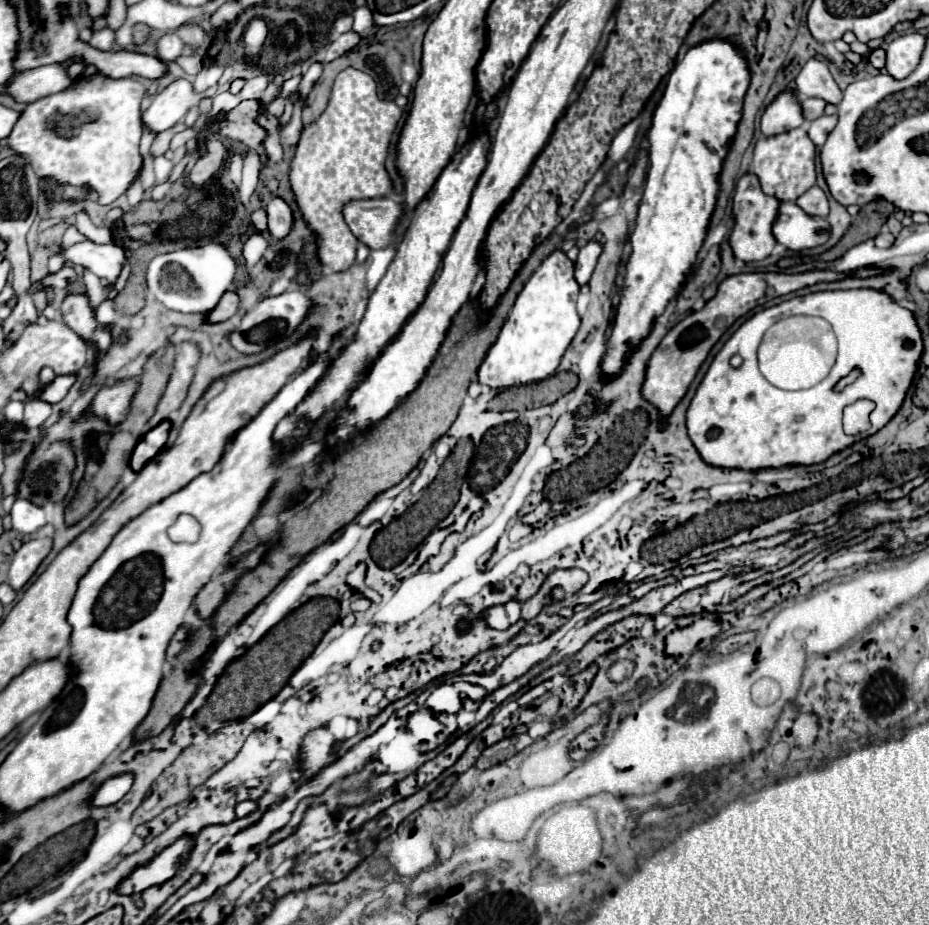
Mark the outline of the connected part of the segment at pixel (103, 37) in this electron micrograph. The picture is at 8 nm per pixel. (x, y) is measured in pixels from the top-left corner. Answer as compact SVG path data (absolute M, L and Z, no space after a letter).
M100 30L92 34L92 46L98 50L112 50L114 44L114 32L112 30Z

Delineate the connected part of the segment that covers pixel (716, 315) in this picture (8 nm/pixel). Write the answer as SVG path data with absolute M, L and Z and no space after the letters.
M858 268L854 272L836 272L836 270L810 270L802 274L782 274L782 272L750 272L750 274L734 274L720 282L718 292L712 300L706 302L706 306L700 312L692 312L682 322L678 322L660 342L656 352L652 354L648 362L648 374L646 382L642 386L642 396L656 404L660 408L662 418L666 418L674 406L682 400L686 394L690 382L694 380L698 368L706 360L712 346L720 340L720 336L726 332L728 326L732 326L740 316L750 312L756 306L762 306L774 298L786 296L790 292L796 292L804 286L812 286L816 282L836 282L844 278L868 278L872 274L884 274L888 270L880 268Z

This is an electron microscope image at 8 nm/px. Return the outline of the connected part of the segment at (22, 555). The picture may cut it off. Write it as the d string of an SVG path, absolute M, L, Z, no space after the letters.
M36 538L26 542L12 560L8 584L14 590L20 590L34 576L40 562L50 554L50 550L52 550L52 538Z

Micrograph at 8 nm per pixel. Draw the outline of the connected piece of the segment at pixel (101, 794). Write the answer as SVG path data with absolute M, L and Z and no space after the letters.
M122 774L122 776L112 776L108 778L96 792L94 792L94 806L110 806L116 804L132 786L132 774Z

